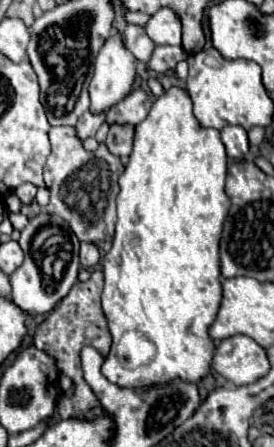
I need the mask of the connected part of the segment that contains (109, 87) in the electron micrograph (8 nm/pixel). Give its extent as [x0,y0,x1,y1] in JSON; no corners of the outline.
[89,31,137,113]

